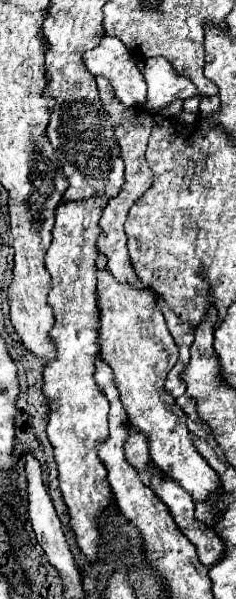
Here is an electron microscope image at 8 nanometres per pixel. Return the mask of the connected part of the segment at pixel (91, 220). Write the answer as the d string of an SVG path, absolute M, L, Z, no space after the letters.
M100 197L86 199L86 201L74 201L74 203L60 203L56 209L56 223L52 231L52 245L46 253L46 269L50 271L50 293L48 293L48 305L54 311L54 325L50 329L52 343L56 347L56 359L48 361L44 367L44 387L42 393L50 405L50 417L48 417L48 439L54 447L54 457L58 463L58 481L62 497L70 511L70 523L78 537L78 545L84 551L84 555L94 561L98 547L92 547L92 535L96 533L96 519L100 511L104 511L112 501L112 491L106 481L106 467L96 455L96 443L104 441L108 433L108 401L98 389L94 381L94 361L98 353L96 343L96 329L98 329L98 317L96 317L96 235L100 233L98 221L102 215L104 201Z

